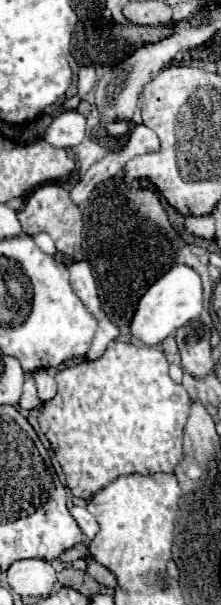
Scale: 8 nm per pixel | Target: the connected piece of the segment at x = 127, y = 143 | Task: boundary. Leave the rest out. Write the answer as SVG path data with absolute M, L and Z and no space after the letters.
M146 125L132 127L128 137L116 149L112 149L104 161L94 163L86 171L86 175L76 183L76 187L70 191L72 203L82 205L98 183L114 177L132 157L152 153L156 151L156 147L160 147L160 143L158 143L158 135L152 129L148 129Z

